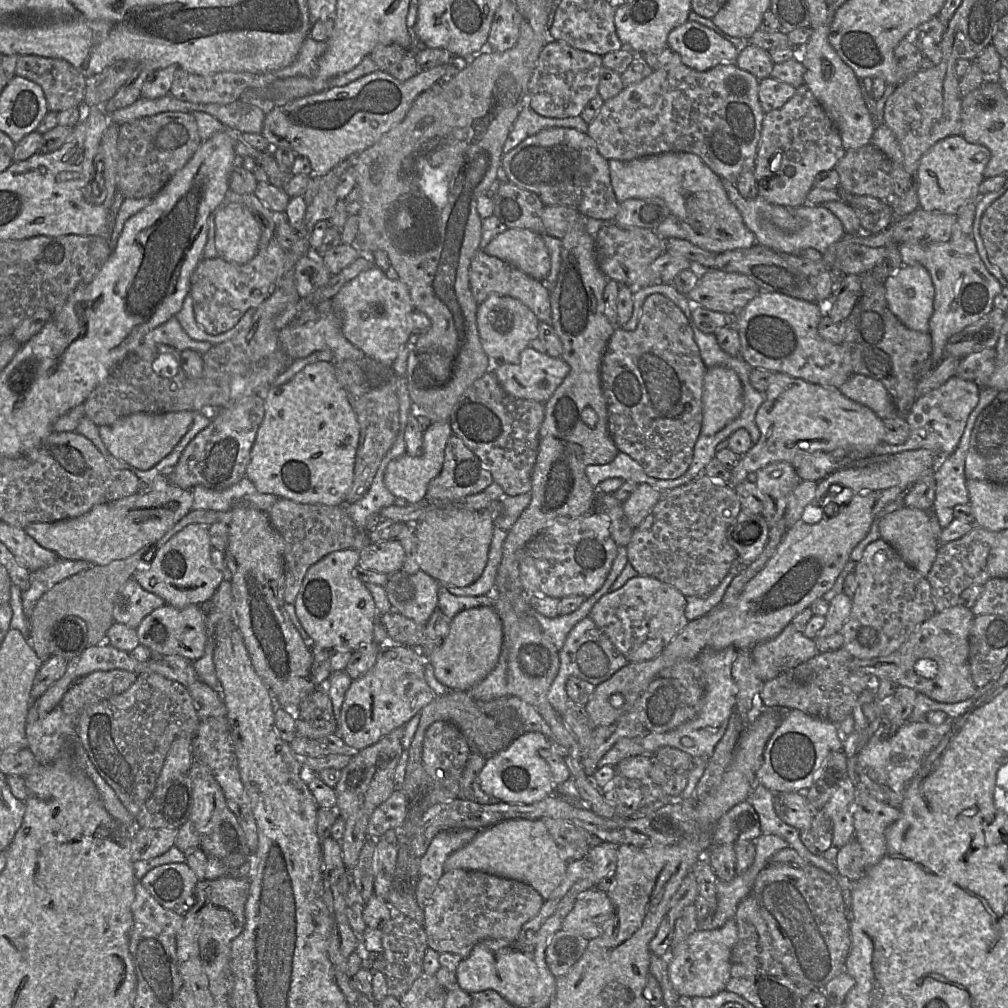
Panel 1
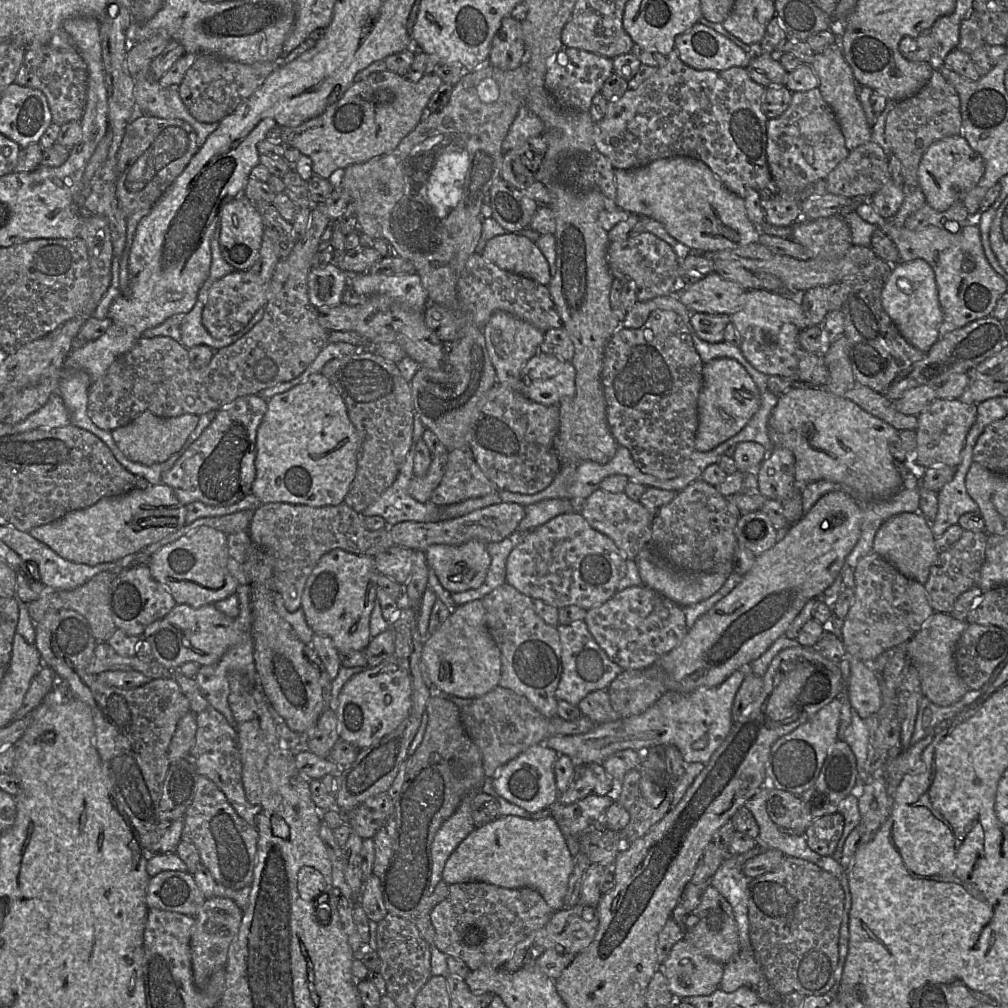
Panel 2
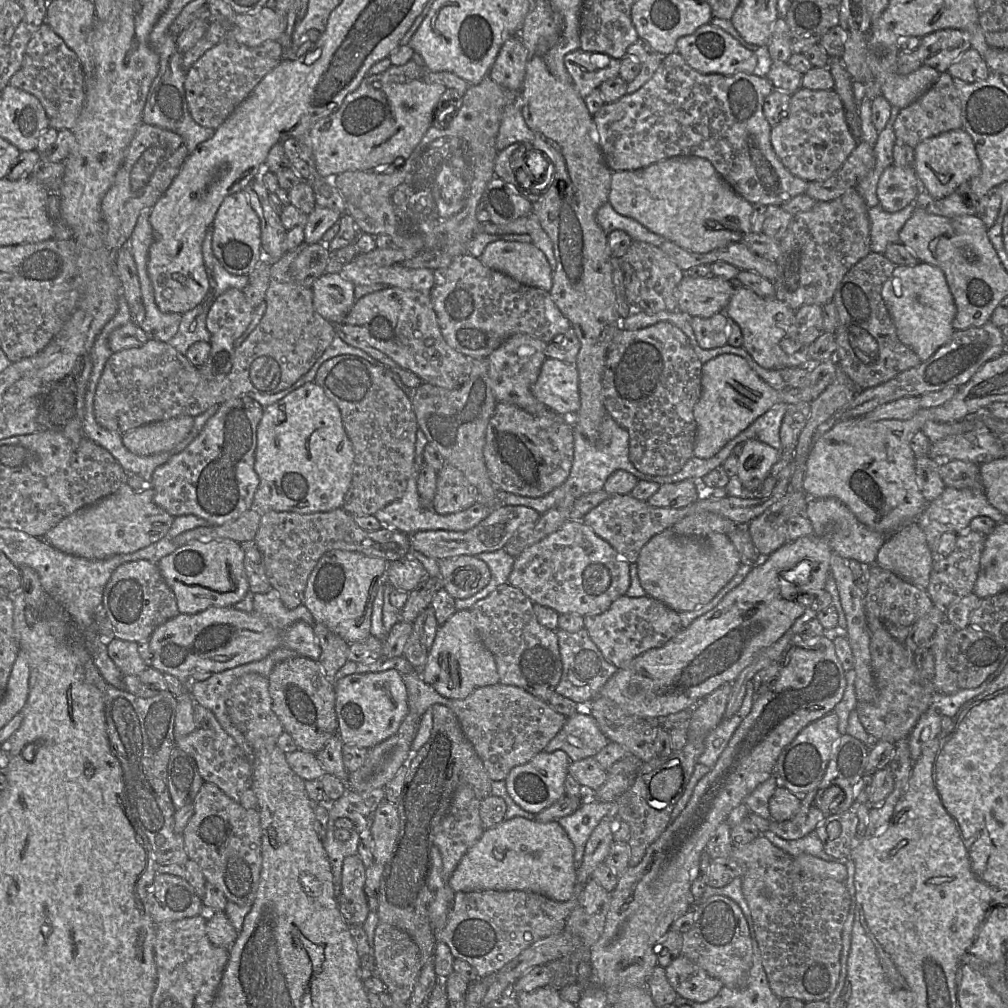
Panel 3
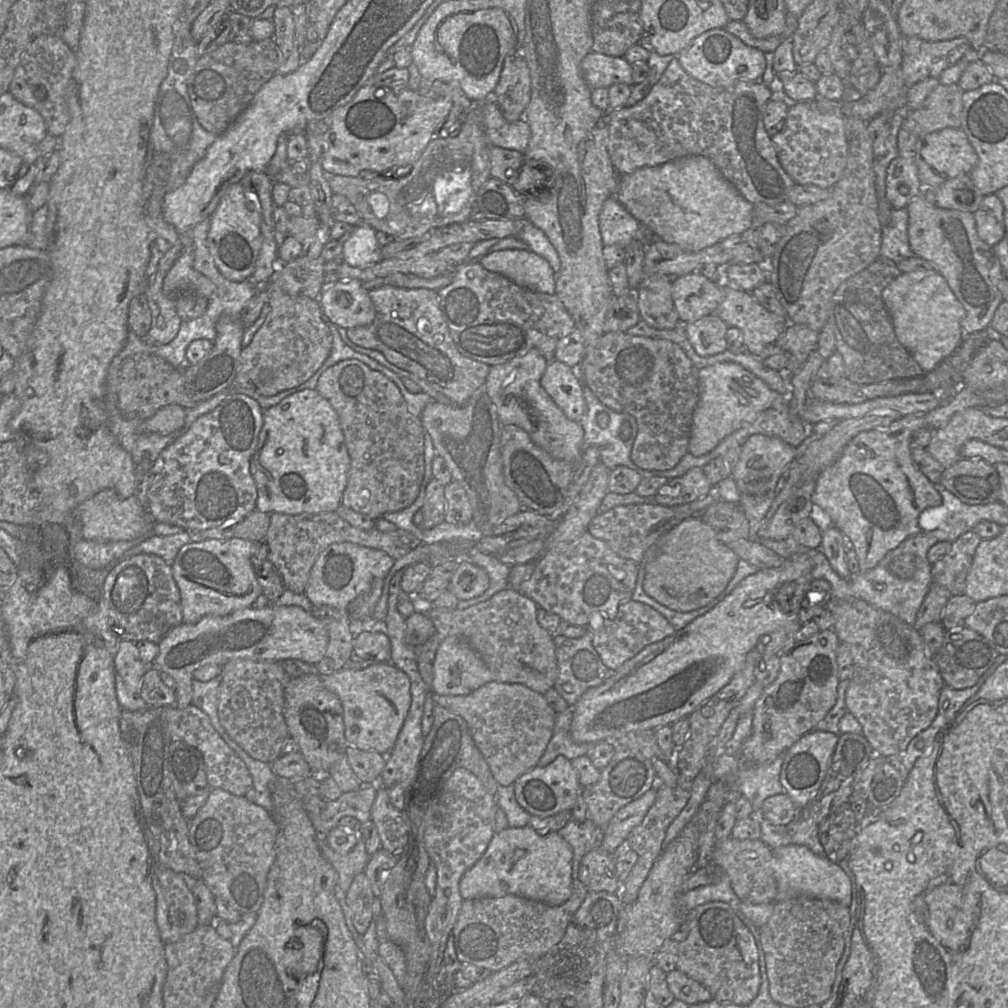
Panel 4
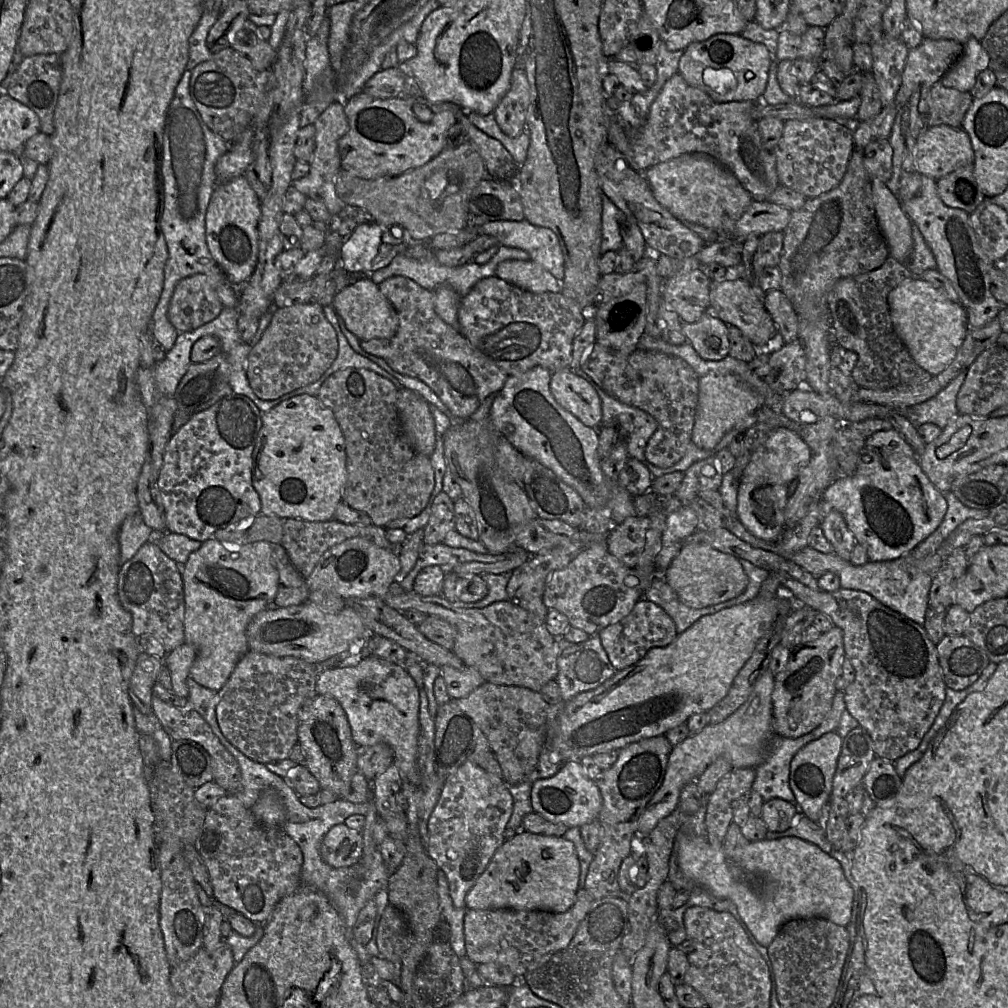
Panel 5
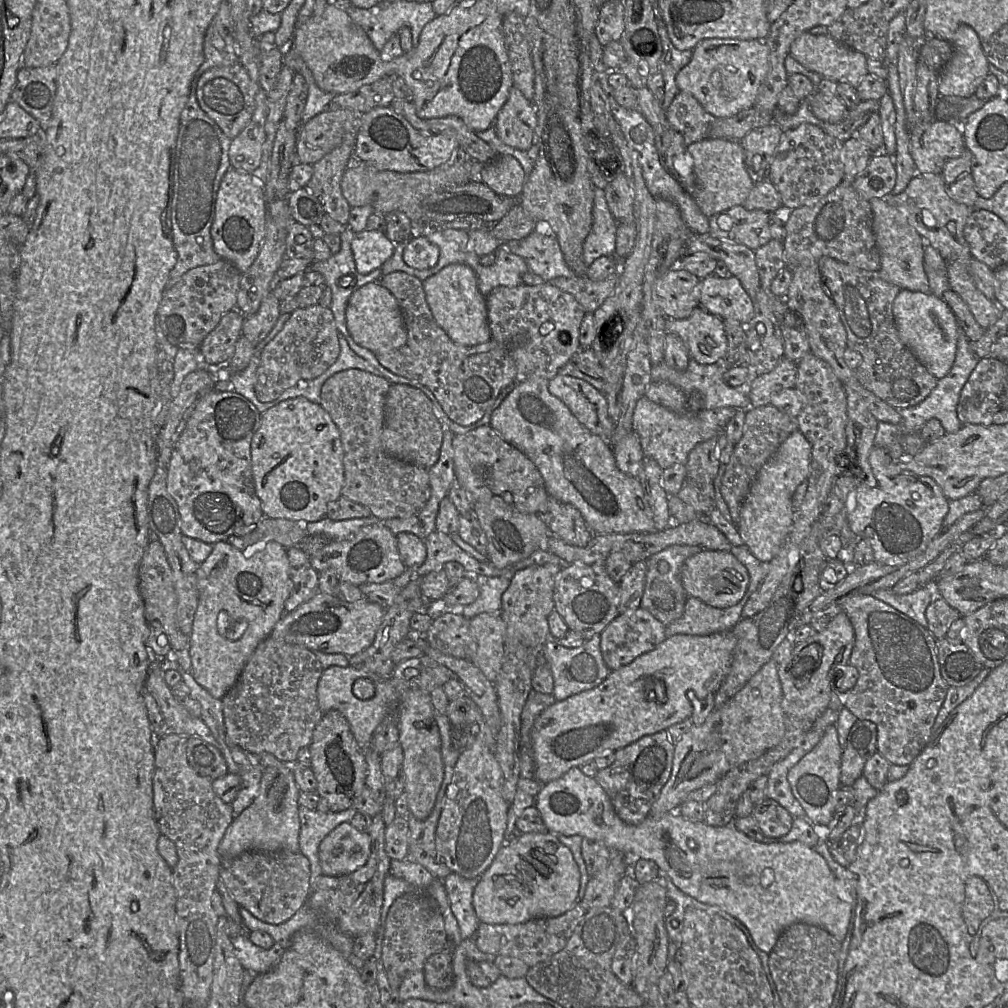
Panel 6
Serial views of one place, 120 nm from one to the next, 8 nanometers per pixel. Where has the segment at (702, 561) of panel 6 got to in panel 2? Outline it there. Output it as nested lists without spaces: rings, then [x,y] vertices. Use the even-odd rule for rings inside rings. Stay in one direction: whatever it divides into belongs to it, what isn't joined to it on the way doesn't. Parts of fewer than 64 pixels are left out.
[[[649,546],[643,547],[635,559],[642,582],[647,587],[664,595],[682,607],[699,603],[717,592],[725,583],[730,573],[733,571],[733,562],[721,565],[715,572],[697,573],[688,572],[675,568],[664,558],[659,556]]]

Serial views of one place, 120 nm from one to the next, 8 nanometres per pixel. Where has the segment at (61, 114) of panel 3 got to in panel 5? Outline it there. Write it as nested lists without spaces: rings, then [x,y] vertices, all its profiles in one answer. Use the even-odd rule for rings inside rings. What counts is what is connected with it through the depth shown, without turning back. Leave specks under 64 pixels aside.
[[[36,54],[24,57],[10,74],[7,93],[33,110],[40,118],[40,131],[47,135],[54,132],[54,112],[62,81],[61,56],[58,54]]]

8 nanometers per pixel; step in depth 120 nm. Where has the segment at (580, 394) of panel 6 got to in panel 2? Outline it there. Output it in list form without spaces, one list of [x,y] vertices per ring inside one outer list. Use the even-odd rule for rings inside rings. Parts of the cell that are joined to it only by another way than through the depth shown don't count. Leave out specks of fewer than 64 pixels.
[[[539,351],[528,360],[521,372],[521,393],[544,405],[559,405],[561,400],[575,394],[576,370],[570,361]]]

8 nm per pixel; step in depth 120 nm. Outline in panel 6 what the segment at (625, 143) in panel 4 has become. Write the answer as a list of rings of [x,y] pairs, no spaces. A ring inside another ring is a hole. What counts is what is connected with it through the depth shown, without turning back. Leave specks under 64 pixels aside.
[[[684,91],[677,93],[665,114],[670,125],[683,135],[687,146],[708,138],[716,119],[691,94]]]

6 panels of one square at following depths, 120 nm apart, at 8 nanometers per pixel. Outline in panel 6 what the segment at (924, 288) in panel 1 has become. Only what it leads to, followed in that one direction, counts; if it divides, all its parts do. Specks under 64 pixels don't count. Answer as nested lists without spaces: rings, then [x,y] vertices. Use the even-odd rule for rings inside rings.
[[[901,289],[893,300],[893,315],[900,340],[933,376],[937,379],[946,376],[956,357],[960,326],[943,298]]]

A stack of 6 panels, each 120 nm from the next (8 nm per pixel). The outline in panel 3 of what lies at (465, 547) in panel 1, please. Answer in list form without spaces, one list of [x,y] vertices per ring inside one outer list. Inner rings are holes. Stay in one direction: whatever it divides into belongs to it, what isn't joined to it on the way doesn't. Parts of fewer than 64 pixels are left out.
[[[473,555],[437,559],[443,587],[454,599],[464,599],[483,589],[490,581],[489,566]]]

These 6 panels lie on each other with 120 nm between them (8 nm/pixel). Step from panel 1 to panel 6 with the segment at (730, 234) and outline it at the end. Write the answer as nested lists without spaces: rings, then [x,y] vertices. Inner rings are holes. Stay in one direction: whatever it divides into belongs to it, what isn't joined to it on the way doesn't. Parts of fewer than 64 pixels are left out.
[[[706,138],[688,146],[693,158],[695,181],[689,195],[708,218],[734,206],[743,205],[756,182],[749,172],[741,141]]]

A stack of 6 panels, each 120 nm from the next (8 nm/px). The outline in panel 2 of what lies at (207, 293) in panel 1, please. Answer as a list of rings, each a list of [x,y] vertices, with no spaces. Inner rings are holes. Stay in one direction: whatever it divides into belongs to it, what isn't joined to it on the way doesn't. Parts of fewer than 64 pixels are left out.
[[[235,270],[215,281],[209,289],[207,301],[202,310],[202,324],[215,339],[222,339],[240,332],[254,314],[265,307],[270,282],[262,280],[249,270]]]

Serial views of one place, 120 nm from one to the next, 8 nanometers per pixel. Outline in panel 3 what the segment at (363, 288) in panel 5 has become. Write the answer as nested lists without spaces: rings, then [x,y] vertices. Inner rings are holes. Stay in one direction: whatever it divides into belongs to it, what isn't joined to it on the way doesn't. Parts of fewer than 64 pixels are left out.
[[[324,273],[312,286],[316,311],[332,324],[340,322],[357,301],[354,289],[355,284],[340,273]]]

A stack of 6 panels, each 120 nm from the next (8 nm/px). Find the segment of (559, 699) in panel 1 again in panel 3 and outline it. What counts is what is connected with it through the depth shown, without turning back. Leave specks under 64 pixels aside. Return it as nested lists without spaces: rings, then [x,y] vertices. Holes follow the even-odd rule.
[[[585,628],[577,632],[567,632],[563,629],[556,632],[562,660],[562,676],[555,691],[573,700],[580,707],[585,706],[599,696],[601,689],[619,669],[605,659]]]

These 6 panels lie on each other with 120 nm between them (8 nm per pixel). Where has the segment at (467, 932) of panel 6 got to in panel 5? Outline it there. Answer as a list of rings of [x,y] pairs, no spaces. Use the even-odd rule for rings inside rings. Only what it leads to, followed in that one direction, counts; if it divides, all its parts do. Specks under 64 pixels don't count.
[[[439,869],[437,875],[439,878],[439,901],[442,914],[442,924],[449,926],[448,942],[456,955],[461,958],[466,956],[464,917],[467,908],[456,908],[453,905],[445,873]]]

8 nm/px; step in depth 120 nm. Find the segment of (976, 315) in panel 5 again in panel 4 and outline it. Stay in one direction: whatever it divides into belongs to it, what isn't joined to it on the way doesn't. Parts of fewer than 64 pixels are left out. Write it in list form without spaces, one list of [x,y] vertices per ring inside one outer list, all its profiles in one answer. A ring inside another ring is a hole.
[[[923,193],[912,199],[906,208],[910,248],[915,256],[930,262],[945,278],[951,291],[964,307],[965,316],[960,322],[963,332],[971,334],[989,329],[994,313],[1003,301],[998,284],[1005,276],[992,247],[979,238],[973,213],[934,207],[925,200]]]

